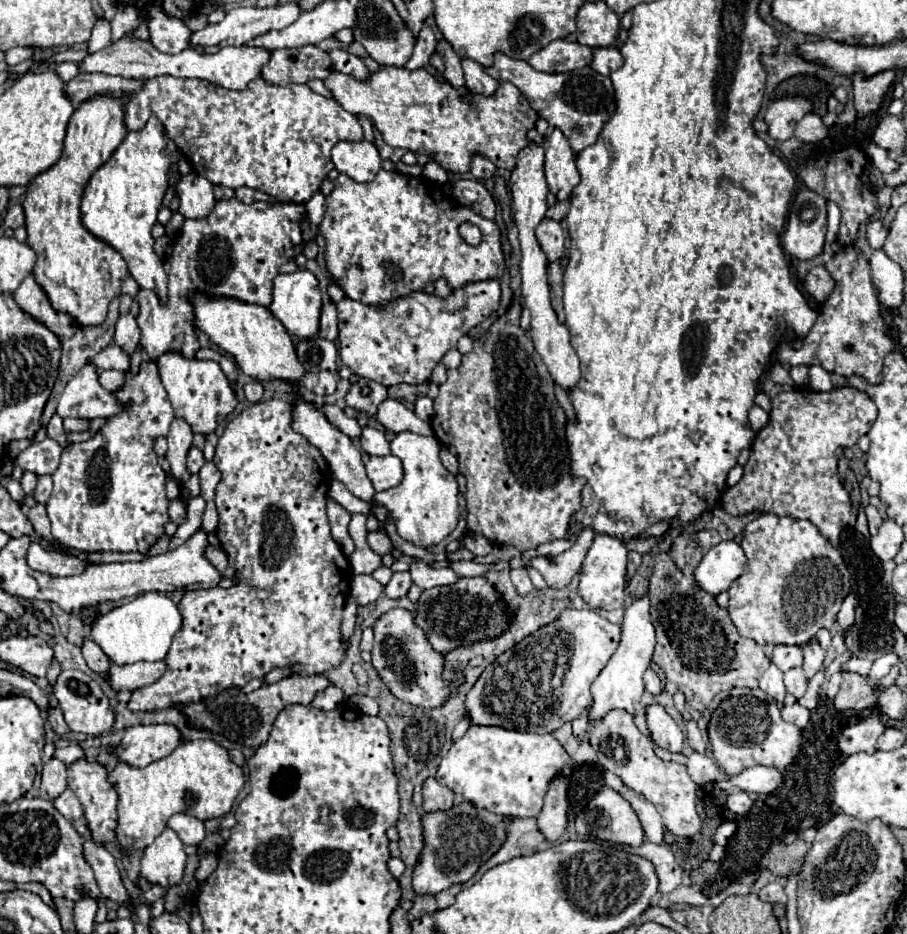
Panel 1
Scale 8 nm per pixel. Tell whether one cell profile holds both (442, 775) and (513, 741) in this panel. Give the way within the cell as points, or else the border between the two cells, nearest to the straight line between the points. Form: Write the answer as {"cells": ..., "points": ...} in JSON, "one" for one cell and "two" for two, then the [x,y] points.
{"cells":"one","points":[[475,751]]}

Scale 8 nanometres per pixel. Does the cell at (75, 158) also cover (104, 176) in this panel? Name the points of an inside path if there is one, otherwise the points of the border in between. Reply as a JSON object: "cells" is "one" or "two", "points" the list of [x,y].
{"cells":"two","points":[[122,141],[118,148],[114,150],[112,156],[110,156],[110,159],[104,162],[88,180],[88,184],[84,188],[81,208]]}

